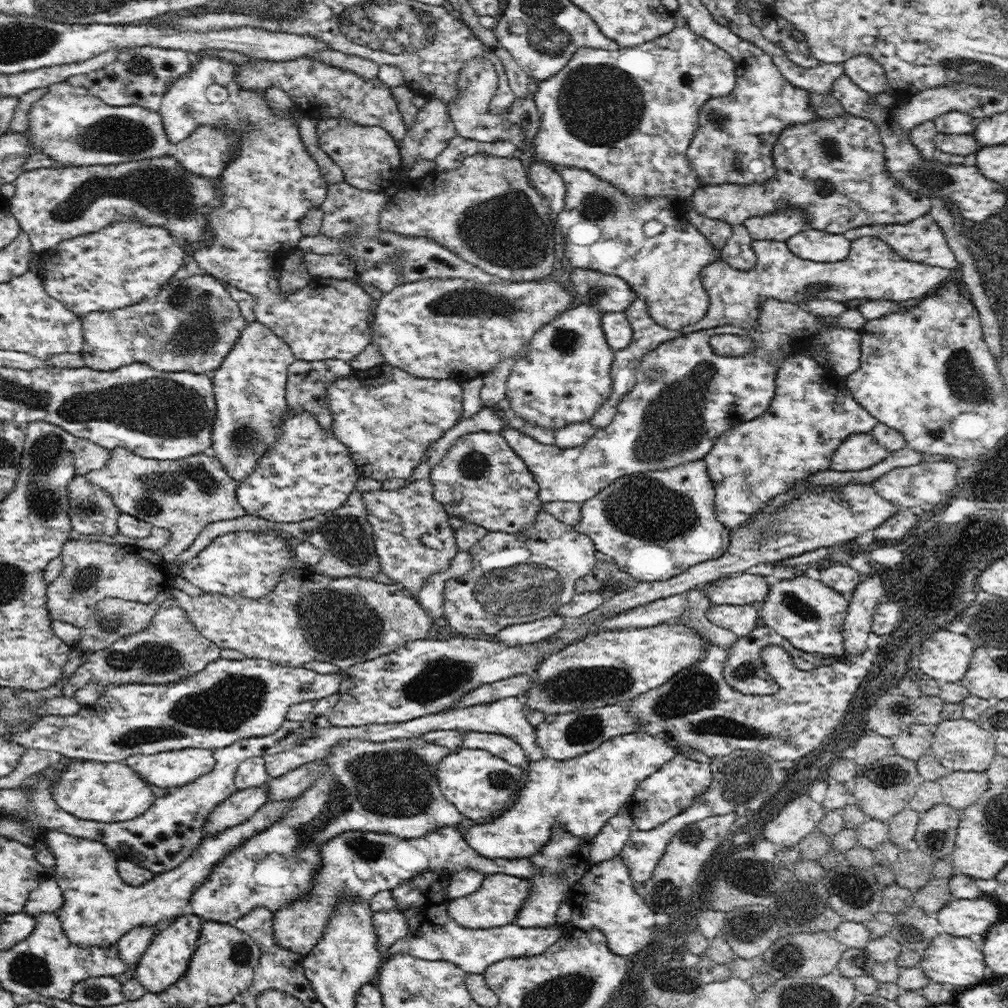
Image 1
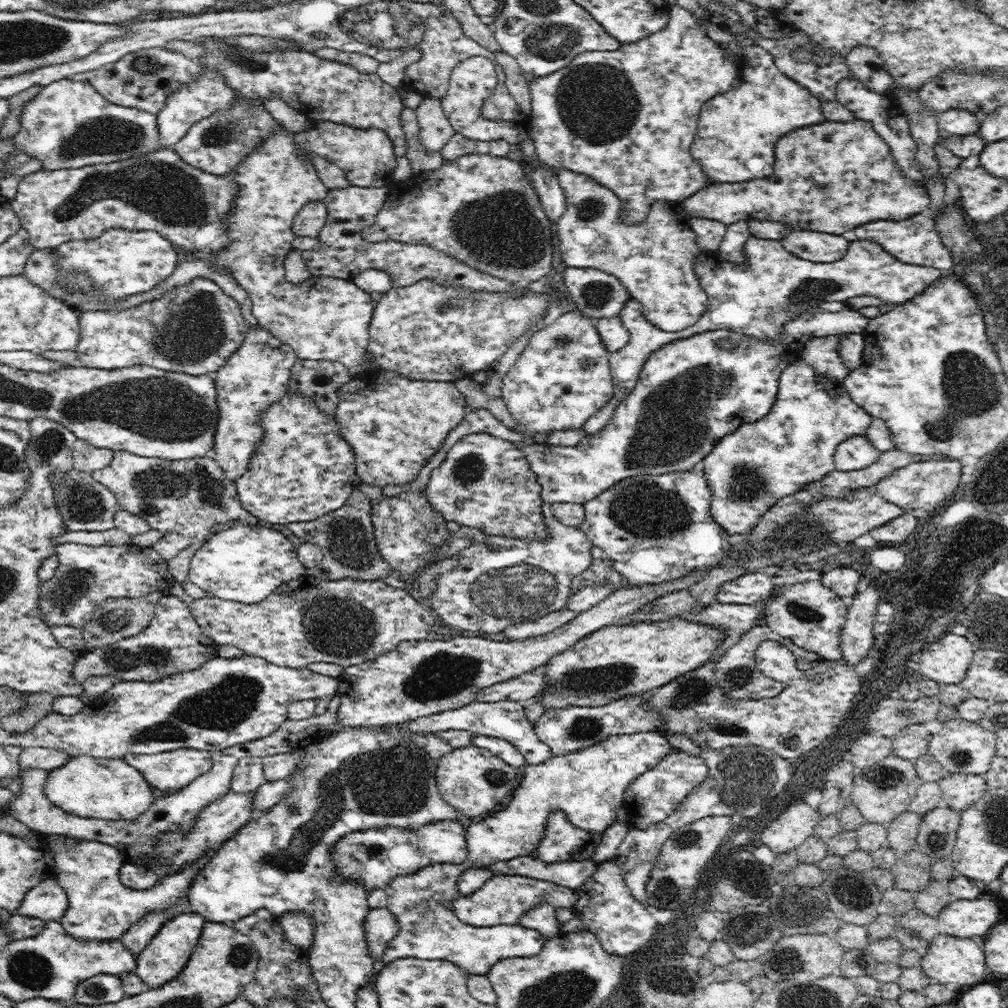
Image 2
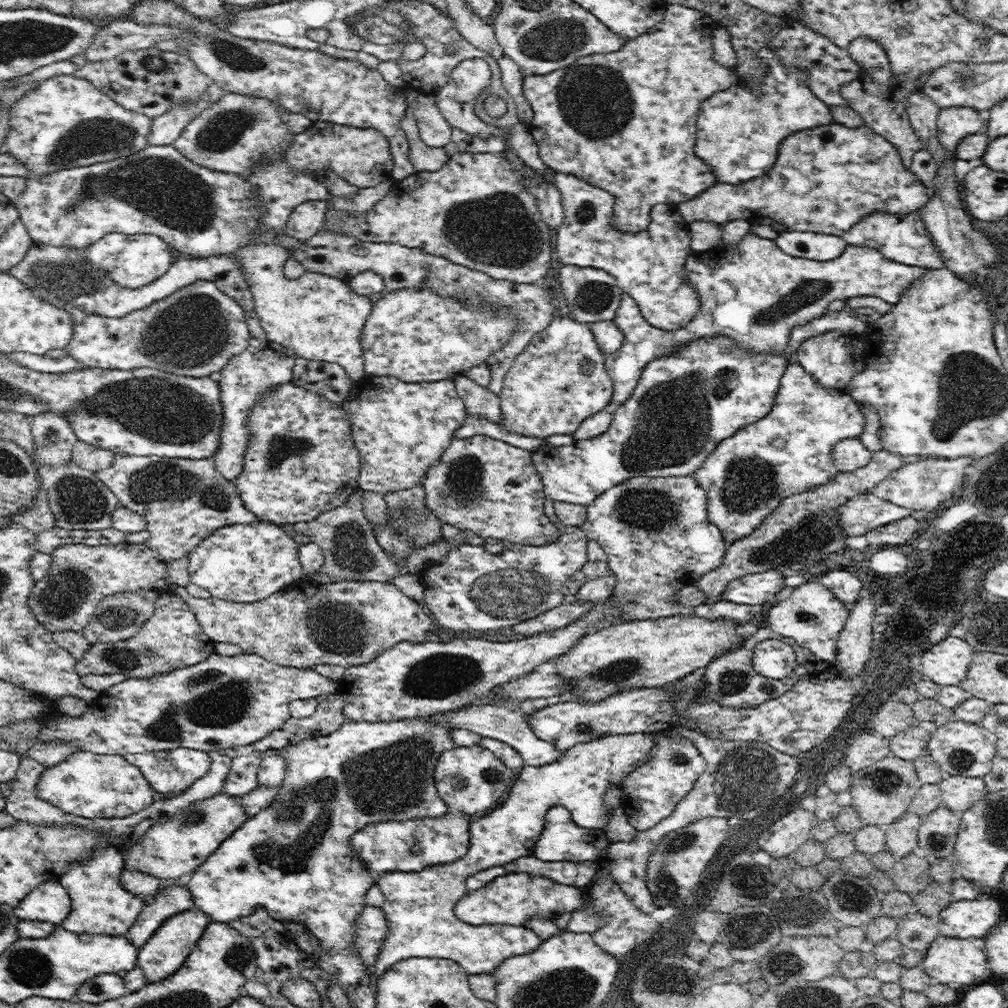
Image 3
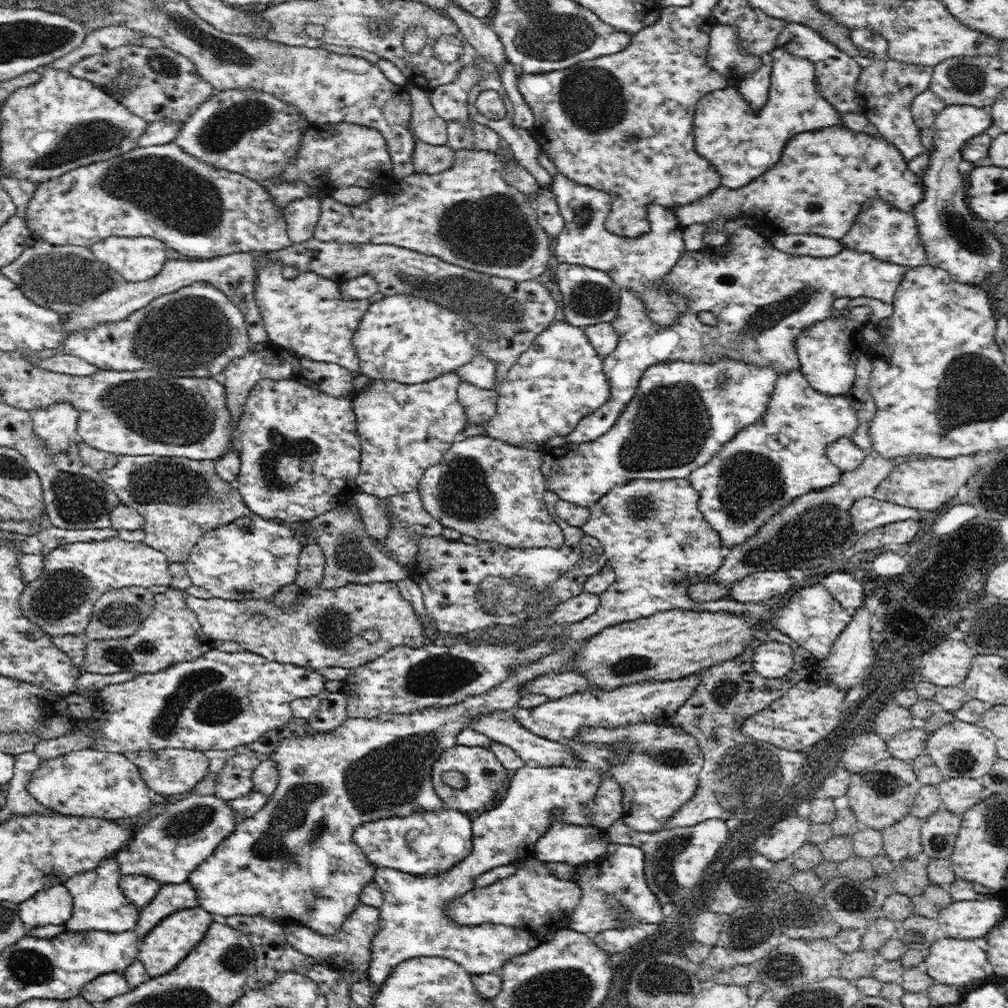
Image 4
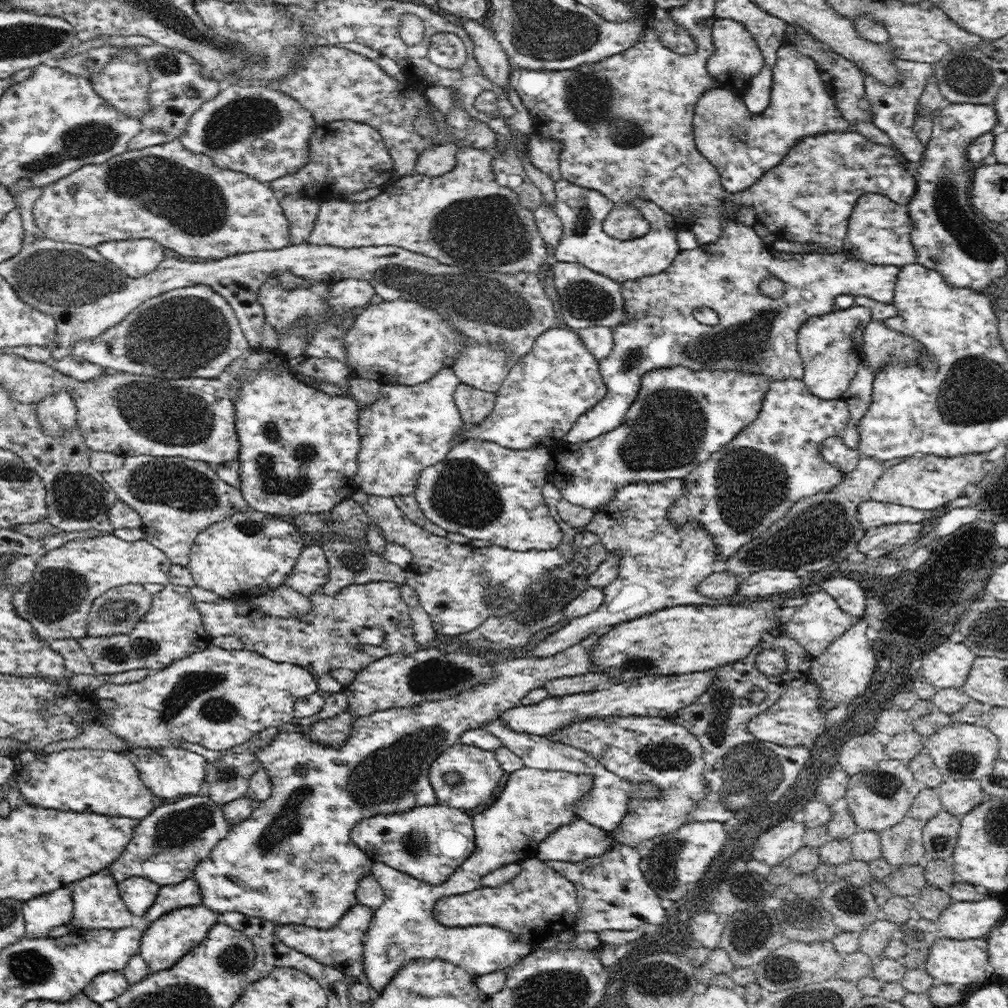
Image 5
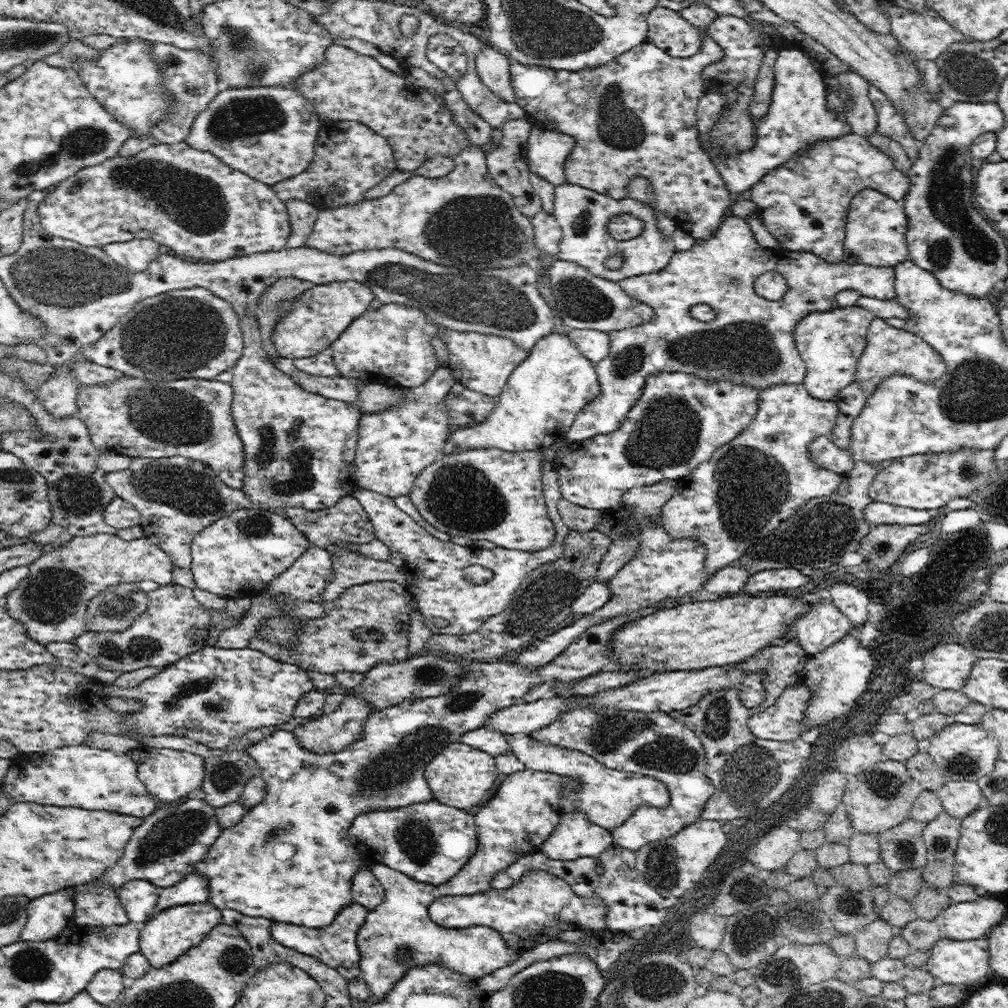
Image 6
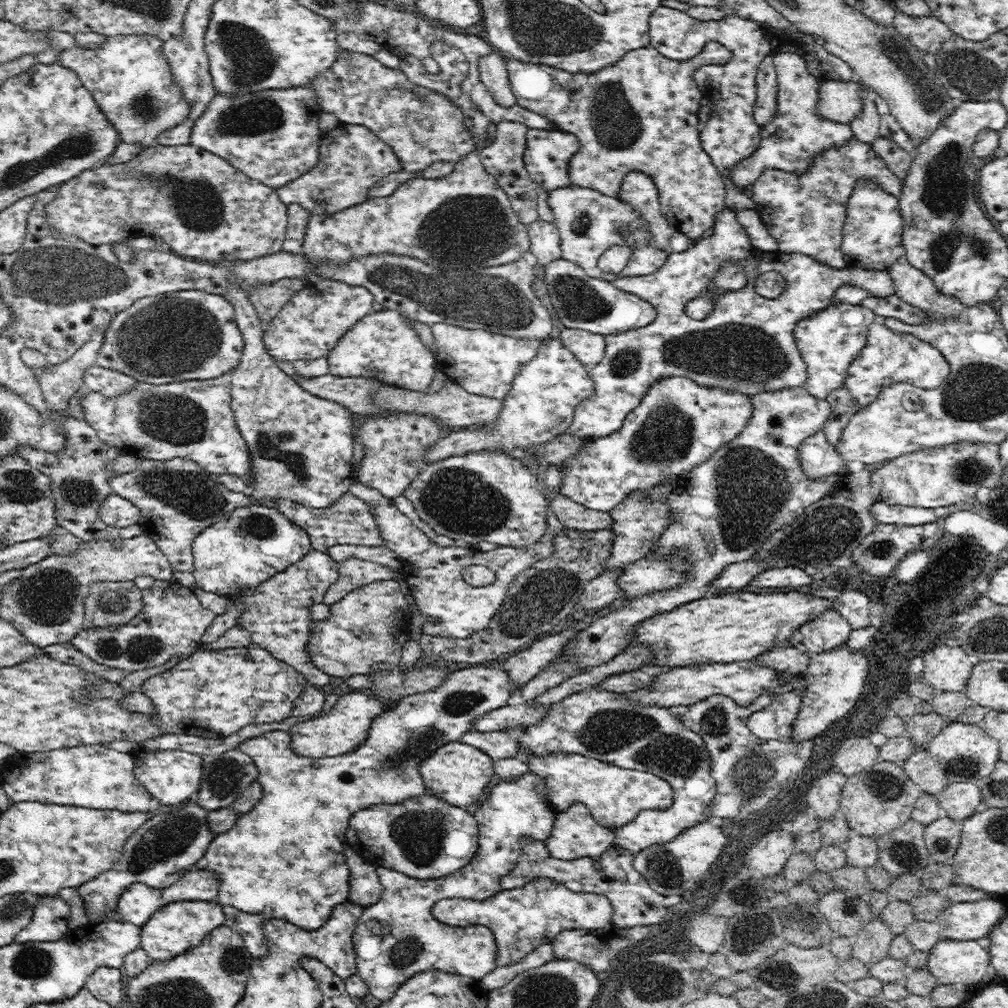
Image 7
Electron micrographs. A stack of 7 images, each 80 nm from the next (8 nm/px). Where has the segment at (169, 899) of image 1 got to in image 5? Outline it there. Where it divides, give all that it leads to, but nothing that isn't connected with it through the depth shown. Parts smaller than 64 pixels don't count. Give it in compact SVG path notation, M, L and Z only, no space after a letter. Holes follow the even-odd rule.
M103 868L99 873L71 882L68 886L73 899L73 917L71 924L82 929L118 930L132 927L132 913L121 898L117 882L110 869Z

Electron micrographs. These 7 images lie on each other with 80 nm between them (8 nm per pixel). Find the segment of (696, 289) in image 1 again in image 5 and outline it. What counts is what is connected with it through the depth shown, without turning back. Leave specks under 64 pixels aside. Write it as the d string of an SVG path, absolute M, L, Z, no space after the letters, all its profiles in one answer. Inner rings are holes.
M564 178L555 182L554 190L555 201L552 205L563 226L560 242L555 246L557 262L580 263L622 283L664 272L680 252L676 241L678 225L670 227L666 220L671 217L655 202L638 198L632 200L632 205L638 207L638 211L650 223L650 230L640 238L624 241L604 232L603 221L614 206L609 198L597 190L580 187Z

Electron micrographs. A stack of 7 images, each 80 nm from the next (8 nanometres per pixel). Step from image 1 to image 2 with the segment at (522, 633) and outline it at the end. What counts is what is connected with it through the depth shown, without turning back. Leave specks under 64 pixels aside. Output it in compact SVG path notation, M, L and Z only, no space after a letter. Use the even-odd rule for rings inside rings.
M567 606L562 610L556 610L532 621L514 623L507 626L503 633L512 641L526 640L527 638L539 637L551 633L552 630L559 629L576 616L573 610L568 610Z

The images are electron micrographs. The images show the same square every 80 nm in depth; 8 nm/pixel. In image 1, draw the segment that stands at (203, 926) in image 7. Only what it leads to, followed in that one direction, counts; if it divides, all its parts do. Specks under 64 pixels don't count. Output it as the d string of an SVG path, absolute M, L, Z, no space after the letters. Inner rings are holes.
M192 913L182 915L174 921L162 925L156 932L135 968L136 974L134 977L144 986L147 992L154 994L164 992L168 986L176 984L184 976L184 972L189 967L192 955L196 950L202 923L201 918Z

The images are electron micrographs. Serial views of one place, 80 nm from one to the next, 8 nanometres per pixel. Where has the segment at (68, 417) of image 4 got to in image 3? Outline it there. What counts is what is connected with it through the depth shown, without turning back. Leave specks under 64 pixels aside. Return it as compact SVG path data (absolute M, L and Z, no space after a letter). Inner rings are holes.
M42 412L31 419L36 469L66 466L79 439L72 425L59 412Z

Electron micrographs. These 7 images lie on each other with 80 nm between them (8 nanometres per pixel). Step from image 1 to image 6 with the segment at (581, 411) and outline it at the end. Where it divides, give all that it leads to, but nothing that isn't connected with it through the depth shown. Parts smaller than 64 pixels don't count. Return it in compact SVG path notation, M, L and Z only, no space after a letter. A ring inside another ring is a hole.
M548 334L540 338L530 350L530 356L520 362L520 366L512 371L503 391L497 396L496 406L484 422L474 427L461 428L448 437L441 456L468 449L497 448L508 452L522 452L525 450L541 449L550 446L553 439L563 439L575 422L576 414L584 409L588 402L592 402L600 394L600 381L595 367L590 360L576 349L570 337L566 334Z

